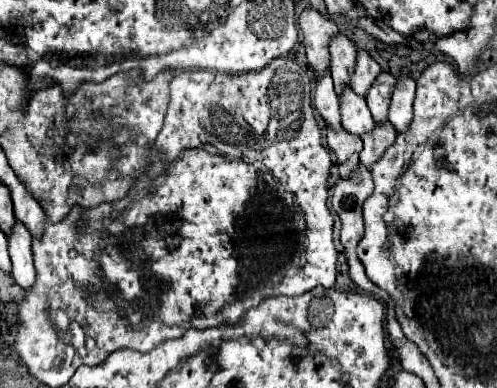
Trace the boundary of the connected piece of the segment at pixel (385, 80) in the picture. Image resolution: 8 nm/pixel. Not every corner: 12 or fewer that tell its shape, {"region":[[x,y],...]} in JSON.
{"region":[[381,72],[367,90],[375,122],[387,118],[397,78]]}

